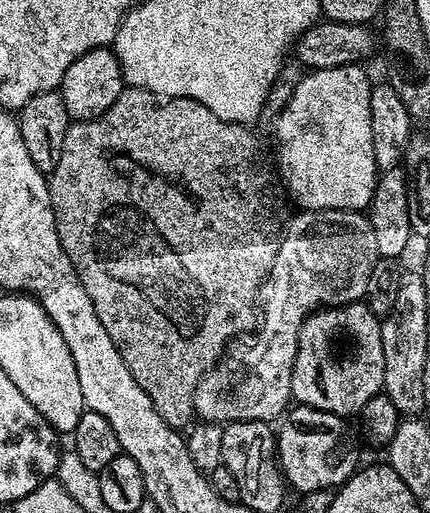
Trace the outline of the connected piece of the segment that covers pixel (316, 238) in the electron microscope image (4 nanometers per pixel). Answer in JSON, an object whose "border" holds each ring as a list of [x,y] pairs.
{"border":[[[312,208],[309,210],[298,210],[298,213],[284,224],[284,235],[281,237],[278,245],[278,253],[276,254],[276,262],[272,262],[272,270],[270,275],[262,284],[260,293],[261,303],[266,304],[266,332],[262,332],[255,338],[254,344],[242,344],[231,347],[229,351],[223,355],[222,359],[210,369],[208,373],[208,384],[210,380],[210,392],[206,389],[205,383],[196,386],[196,394],[194,395],[194,414],[199,421],[209,422],[212,424],[221,424],[223,426],[236,422],[237,420],[264,420],[274,422],[279,419],[287,411],[288,405],[291,403],[292,397],[292,370],[296,362],[296,354],[298,353],[298,343],[300,342],[300,332],[304,326],[304,322],[313,312],[319,311],[323,306],[327,308],[335,308],[341,304],[356,304],[365,297],[368,290],[368,274],[372,274],[372,266],[376,266],[376,262],[380,259],[378,255],[378,247],[376,246],[376,234],[370,225],[369,215],[363,214],[358,210],[348,208]]]}

